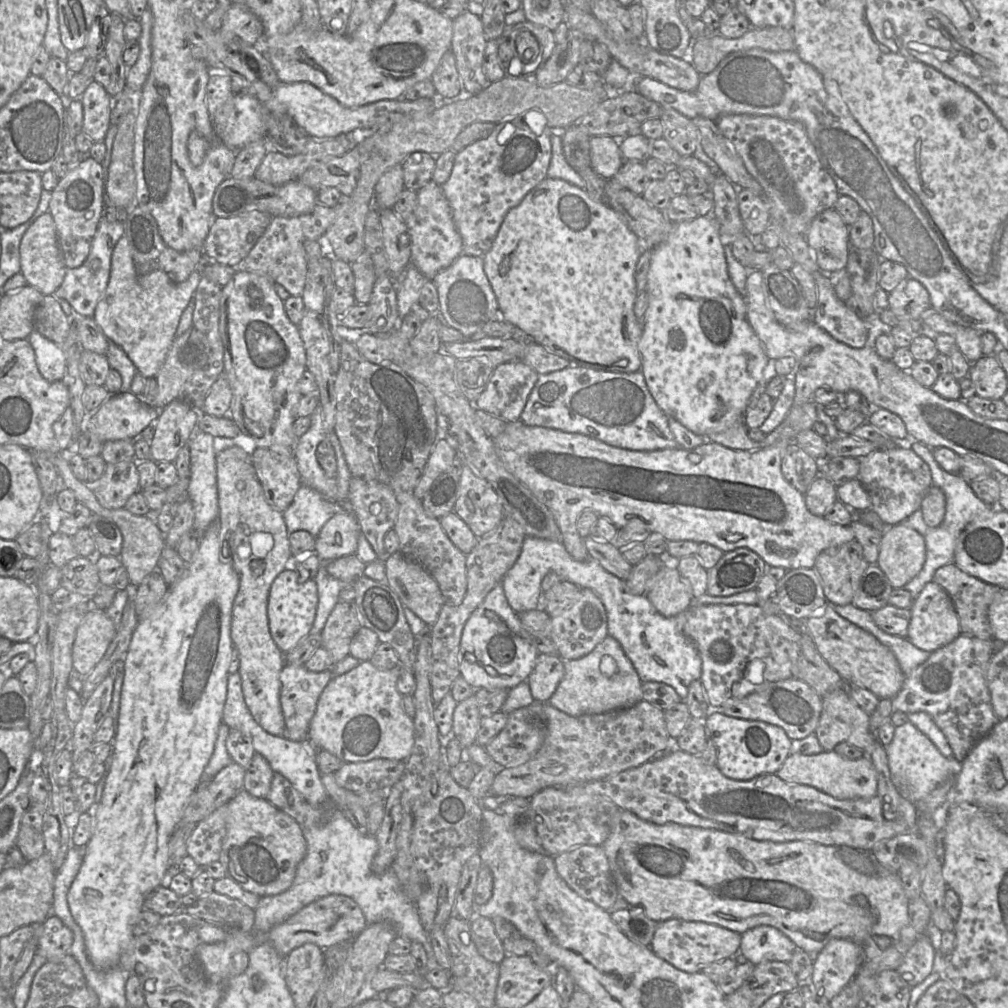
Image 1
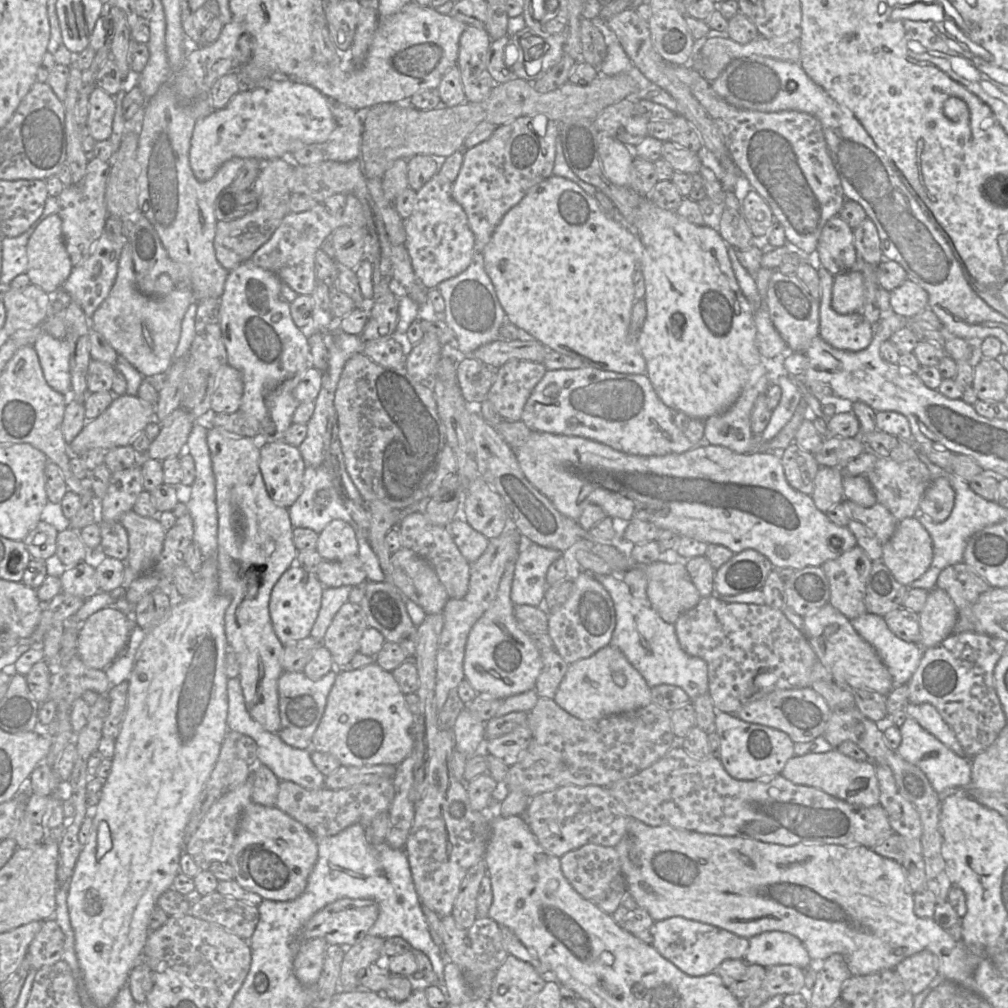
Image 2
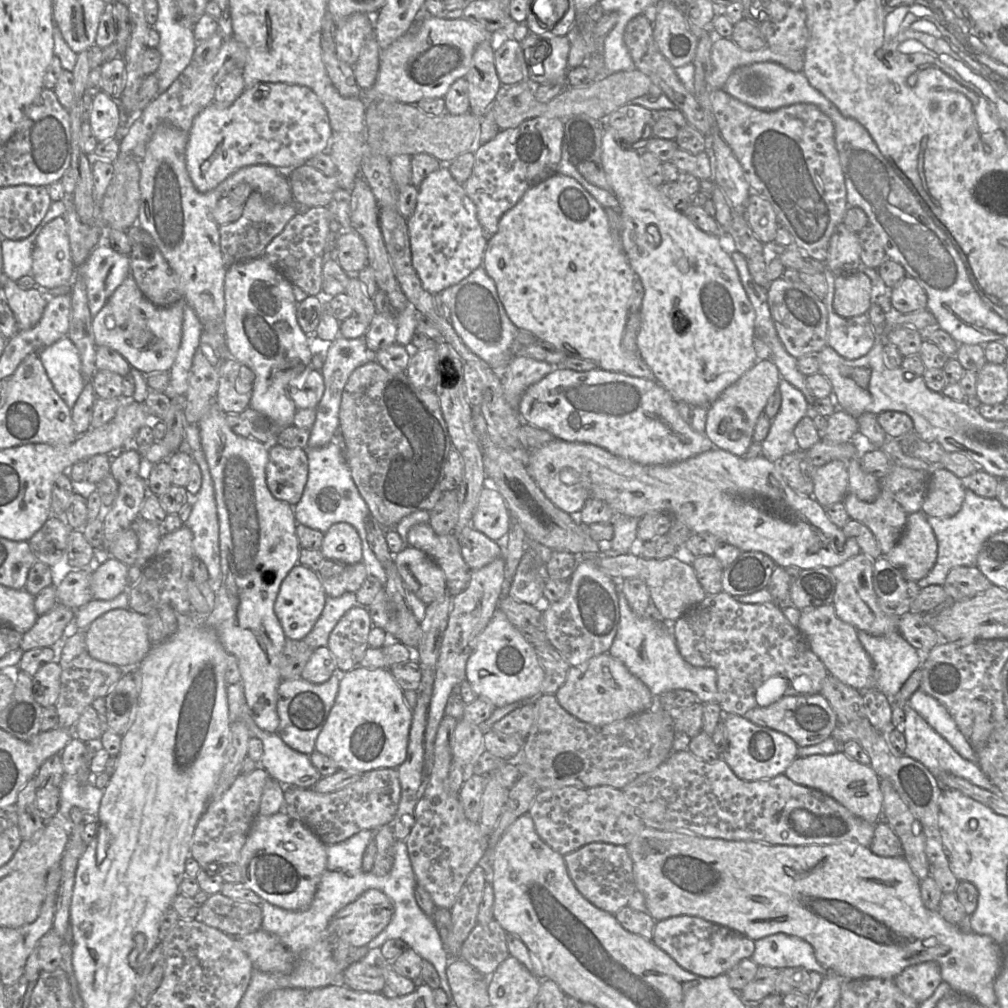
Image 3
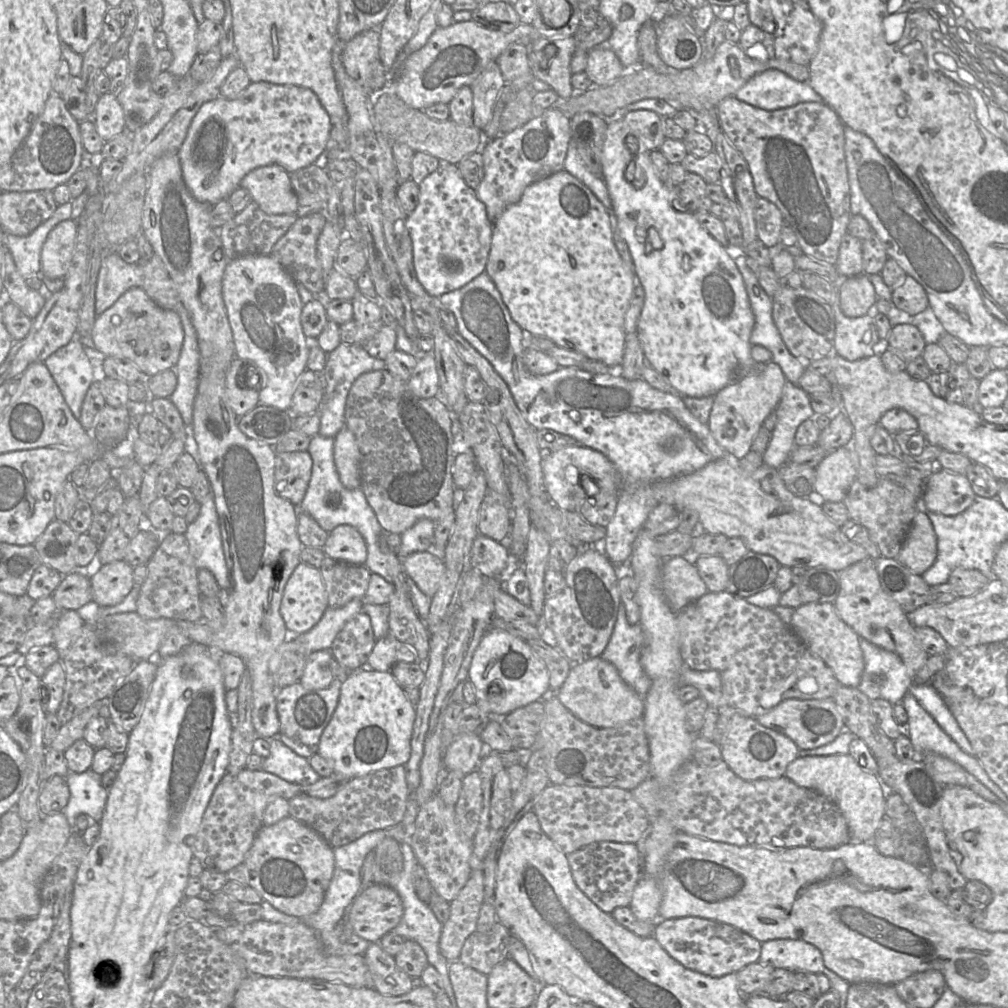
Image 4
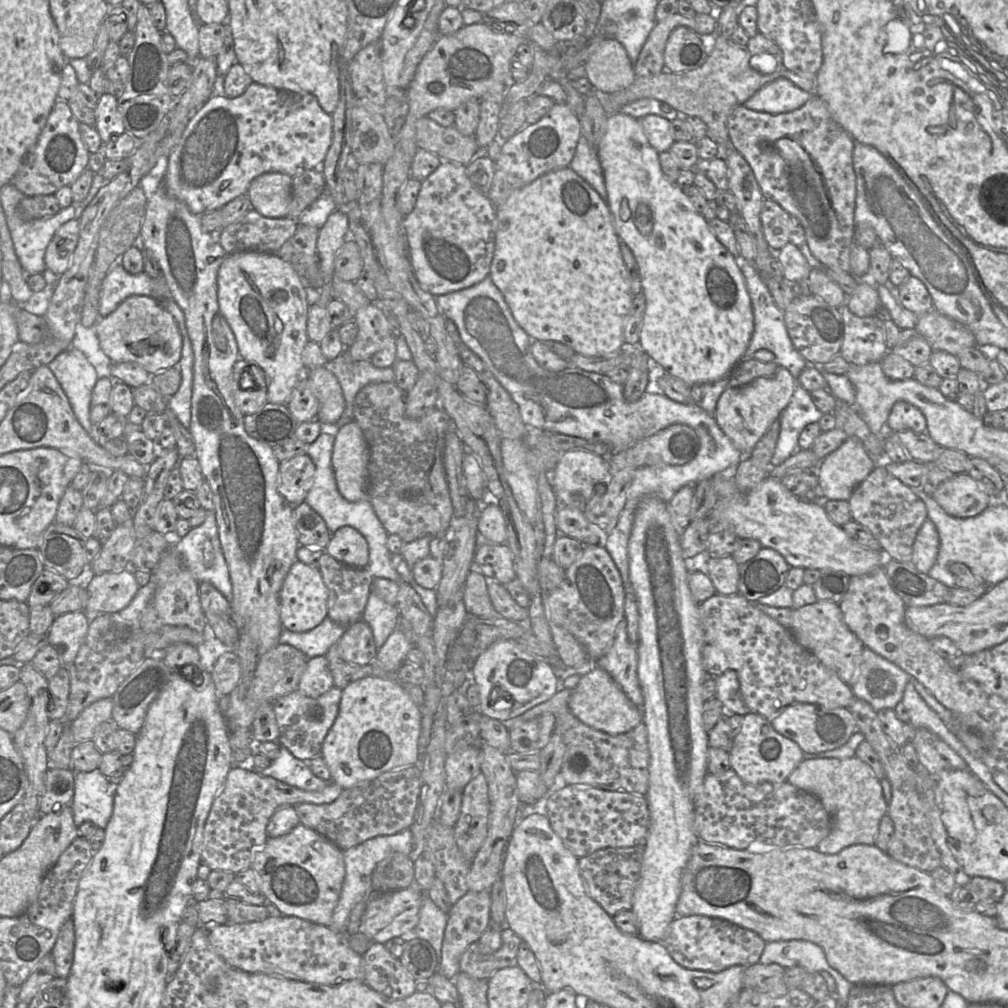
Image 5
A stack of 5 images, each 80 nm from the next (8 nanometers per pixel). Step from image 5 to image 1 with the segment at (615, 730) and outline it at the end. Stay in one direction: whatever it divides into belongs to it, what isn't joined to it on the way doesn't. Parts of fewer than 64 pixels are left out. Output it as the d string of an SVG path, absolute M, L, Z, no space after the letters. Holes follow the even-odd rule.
M610 635L589 654L564 662L564 676L548 703L570 715L602 714L626 709L643 700L642 681L619 642Z

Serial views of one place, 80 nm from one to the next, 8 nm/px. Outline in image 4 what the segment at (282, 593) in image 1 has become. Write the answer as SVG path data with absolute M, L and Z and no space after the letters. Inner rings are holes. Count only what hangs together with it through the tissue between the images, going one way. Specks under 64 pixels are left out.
M300 562L288 579L280 606L292 636L312 629L328 608L328 594L319 569Z

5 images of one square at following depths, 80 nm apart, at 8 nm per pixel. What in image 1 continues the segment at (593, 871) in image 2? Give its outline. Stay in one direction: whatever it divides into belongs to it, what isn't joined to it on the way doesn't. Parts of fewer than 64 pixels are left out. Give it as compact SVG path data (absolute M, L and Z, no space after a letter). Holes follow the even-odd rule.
M581 845L554 857L556 871L566 884L584 899L591 900L603 910L610 910L619 897L604 849L597 845Z

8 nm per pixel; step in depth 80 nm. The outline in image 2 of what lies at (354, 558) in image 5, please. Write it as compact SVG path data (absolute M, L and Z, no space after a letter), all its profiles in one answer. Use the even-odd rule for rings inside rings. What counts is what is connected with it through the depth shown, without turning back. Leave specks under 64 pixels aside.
M332 520L319 533L316 550L325 561L341 561L358 555L355 529L344 520Z

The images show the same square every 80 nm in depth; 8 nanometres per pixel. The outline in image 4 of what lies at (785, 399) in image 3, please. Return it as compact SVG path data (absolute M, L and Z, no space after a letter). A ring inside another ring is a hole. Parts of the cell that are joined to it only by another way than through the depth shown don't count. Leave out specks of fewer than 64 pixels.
M786 381L776 406L777 422L763 454L764 464L779 469L789 461L796 447L795 435L799 425L815 415L810 400L810 395L799 385Z

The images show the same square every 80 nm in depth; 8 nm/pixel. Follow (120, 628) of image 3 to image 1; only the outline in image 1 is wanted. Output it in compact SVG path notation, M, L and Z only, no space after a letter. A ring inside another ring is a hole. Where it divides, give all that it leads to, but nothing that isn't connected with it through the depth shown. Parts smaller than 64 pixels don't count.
M91 609L78 626L72 647L73 670L88 675L102 660L116 634L105 610Z

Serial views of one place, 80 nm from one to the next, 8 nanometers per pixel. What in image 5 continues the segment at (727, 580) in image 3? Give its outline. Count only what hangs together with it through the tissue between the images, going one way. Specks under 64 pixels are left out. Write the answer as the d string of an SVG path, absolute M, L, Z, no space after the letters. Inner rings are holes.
M761 548L755 557L739 565L738 594L751 602L784 586L790 565L771 548Z

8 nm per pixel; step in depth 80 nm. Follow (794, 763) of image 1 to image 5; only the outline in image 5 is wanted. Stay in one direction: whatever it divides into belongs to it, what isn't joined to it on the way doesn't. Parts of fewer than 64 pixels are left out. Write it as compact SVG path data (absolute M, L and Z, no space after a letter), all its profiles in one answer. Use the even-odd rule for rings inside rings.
M855 756L850 758L804 759L790 773L787 781L791 785L818 797L831 817L831 831L818 843L816 850L824 854L837 854L842 849L851 845L872 845L875 843L880 820L887 813L888 804L883 796L881 780L875 777L872 769L862 760Z

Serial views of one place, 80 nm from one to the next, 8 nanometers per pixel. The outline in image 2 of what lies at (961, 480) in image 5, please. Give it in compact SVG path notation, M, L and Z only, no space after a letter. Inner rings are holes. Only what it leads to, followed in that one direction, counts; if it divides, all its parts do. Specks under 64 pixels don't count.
M946 477L934 478L922 497L919 513L941 523L951 514L955 502L955 491Z

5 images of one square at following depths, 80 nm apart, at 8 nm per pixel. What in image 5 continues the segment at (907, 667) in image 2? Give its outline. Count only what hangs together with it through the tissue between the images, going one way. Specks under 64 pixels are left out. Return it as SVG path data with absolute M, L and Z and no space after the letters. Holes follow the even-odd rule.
M864 646L858 672L849 686L855 698L867 702L877 712L894 709L911 679L900 667Z

